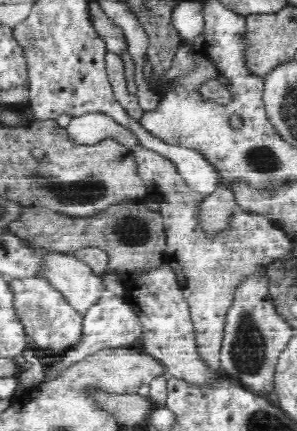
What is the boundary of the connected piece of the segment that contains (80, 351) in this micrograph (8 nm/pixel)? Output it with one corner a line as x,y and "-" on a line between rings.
105,291
102,294
102,299
98,299
98,302
90,306
84,315
83,334
80,341
70,347
70,351
62,357
62,363
56,363
50,369
50,375
45,375
41,384
59,376
61,374
60,370
69,368
73,363
78,363
81,359
94,355
94,353
98,353
102,349
108,349
108,347
133,347
134,343
139,340
141,333
140,320
130,304
123,297
112,296

